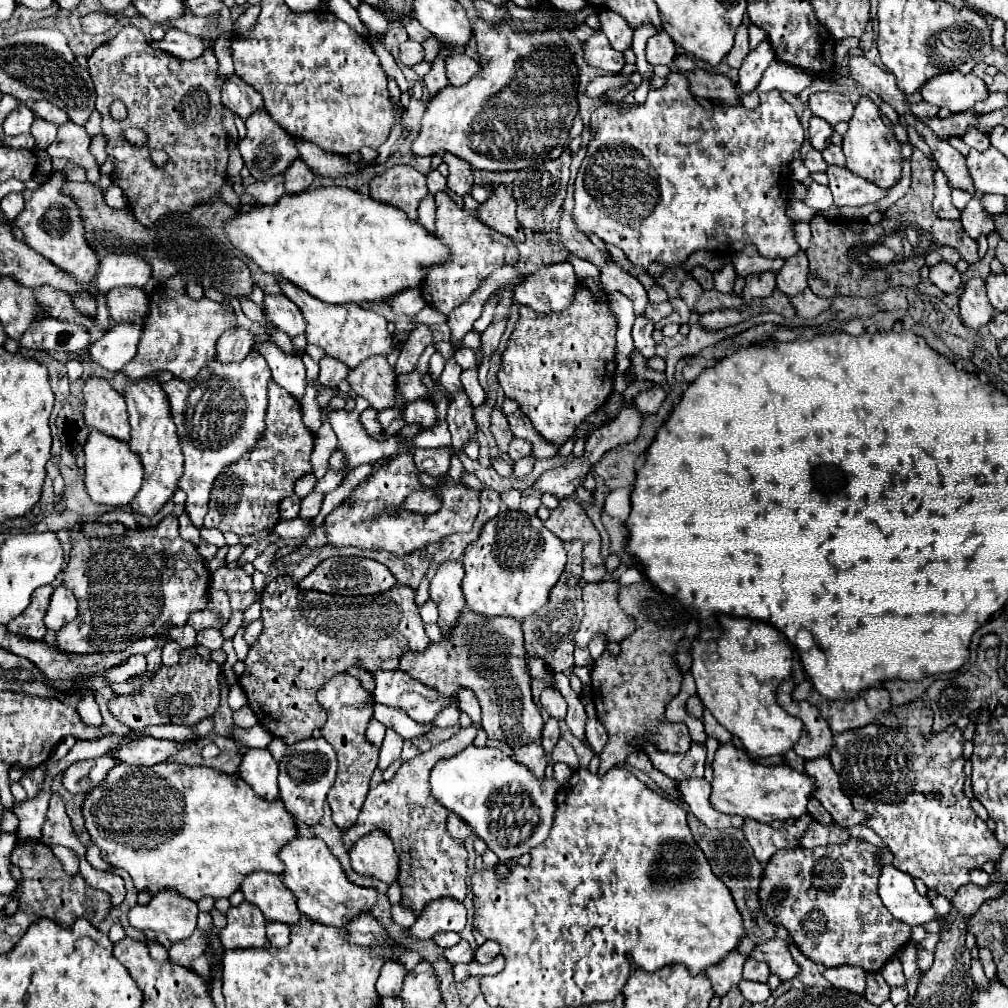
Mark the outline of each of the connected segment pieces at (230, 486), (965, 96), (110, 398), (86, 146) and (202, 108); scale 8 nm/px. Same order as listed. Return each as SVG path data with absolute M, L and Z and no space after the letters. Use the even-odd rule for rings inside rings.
M276 383L268 385L268 411L266 431L252 451L242 455L238 463L232 463L218 475L204 517L204 527L216 527L220 531L234 531L236 535L256 533L260 529L272 529L278 523L278 503L294 493L294 481L312 471L310 453L314 447L314 435L302 423L300 403Z
M950 71L930 79L930 83L922 87L920 95L932 105L948 107L952 113L964 113L970 111L974 103L984 101L988 97L988 89L986 83L972 73L962 75L958 71Z
M90 377L84 381L84 421L88 427L130 441L130 425L124 397L106 379Z
M68 121L58 127L58 137L46 151L50 157L62 157L78 163L86 169L88 181L99 183L100 167L90 151L90 141L92 137L86 133L84 127L78 127L76 123Z
M126 25L114 39L102 43L90 55L88 67L96 89L96 109L102 113L102 133L108 139L106 151L116 161L112 181L126 193L134 217L142 225L150 227L160 215L166 215L170 211L190 211L196 203L218 199L218 191L226 181L228 135L222 127L224 105L220 101L224 79L218 75L218 61L214 57L214 51L204 49L204 53L192 61L174 59L174 55L152 49L140 29L136 29L134 25ZM116 99L120 99L128 109L128 117L124 121L114 121L108 113L110 103ZM124 127L144 129L148 135L148 149L164 149L168 153L168 165L154 167L148 151L134 151L134 147L122 135Z

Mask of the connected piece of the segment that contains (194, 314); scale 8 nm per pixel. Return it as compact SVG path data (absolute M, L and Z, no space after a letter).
M176 275L172 277L170 281L166 283L160 283L158 285L158 291L150 297L150 311L148 311L148 317L144 321L144 327L142 327L142 339L140 339L140 345L138 345L138 355L122 369L122 373L128 377L128 379L142 379L146 375L152 375L156 371L170 371L174 373L176 377L180 379L194 379L198 375L198 371L214 359L216 355L216 341L218 337L226 331L226 329L232 329L234 327L234 317L232 317L232 307L224 307L222 303L216 303L216 301L210 301L206 297L202 299L190 299L186 293L184 293L184 287L186 287L186 279L182 275Z

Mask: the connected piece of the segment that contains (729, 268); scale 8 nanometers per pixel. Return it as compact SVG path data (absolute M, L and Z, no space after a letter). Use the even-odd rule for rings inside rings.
M726 263L722 269L714 271L716 289L722 291L722 293L732 293L732 289L734 289L734 279L736 279L736 271L734 271L734 265L732 265L732 263Z

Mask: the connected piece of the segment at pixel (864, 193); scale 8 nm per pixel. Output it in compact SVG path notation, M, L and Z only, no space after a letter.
M830 165L826 171L830 183L830 191L834 195L834 205L866 205L866 203L878 203L888 195L888 191L882 191L882 187L876 187L876 183L868 183L866 179L852 175L846 171L846 167L834 167Z

